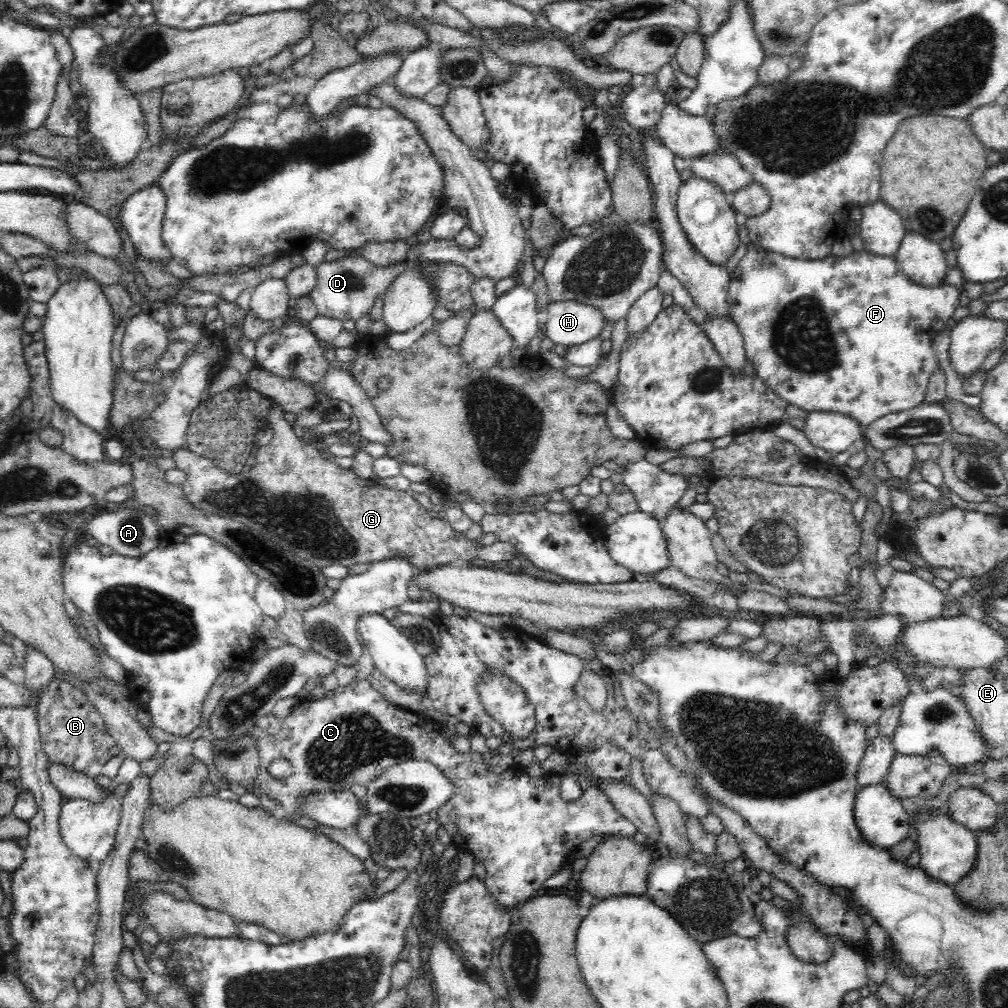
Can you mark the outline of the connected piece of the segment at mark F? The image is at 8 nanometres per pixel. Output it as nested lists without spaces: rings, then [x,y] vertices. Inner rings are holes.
[[[752,242],[748,245],[748,252],[744,260],[741,260],[738,268],[732,272],[727,290],[727,303],[731,308],[731,316],[742,334],[745,355],[756,369],[756,376],[788,404],[794,404],[806,412],[844,413],[844,415],[854,417],[854,420],[857,420],[863,427],[887,414],[904,412],[923,402],[928,380],[939,366],[932,348],[932,323],[935,320],[948,321],[954,310],[964,302],[964,292],[958,291],[958,288],[948,283],[938,284],[937,287],[922,287],[902,273],[902,269],[894,258],[878,256],[876,253],[866,252],[863,248],[858,251],[852,250],[846,256],[830,254],[820,260],[796,260],[792,257],[786,259],[776,255],[772,256],[762,247],[756,250]]]

